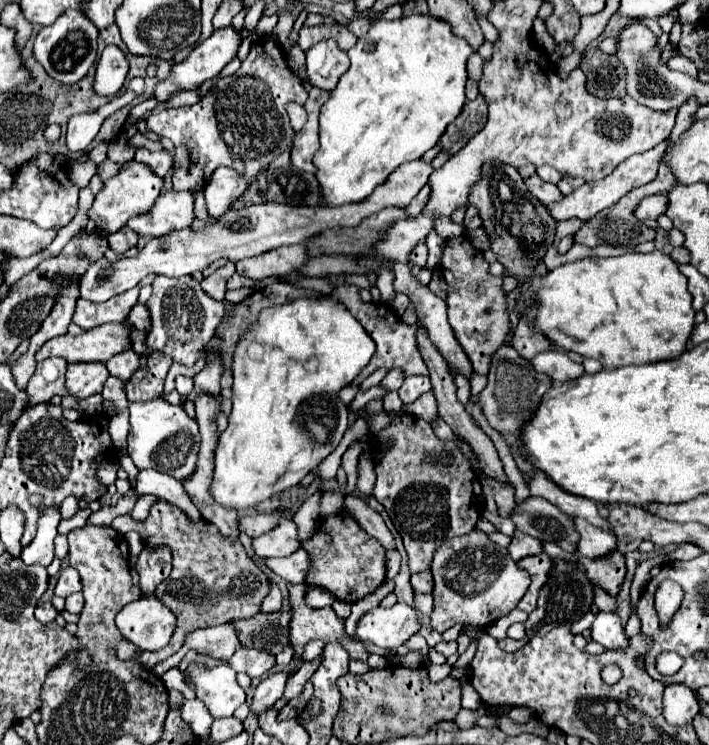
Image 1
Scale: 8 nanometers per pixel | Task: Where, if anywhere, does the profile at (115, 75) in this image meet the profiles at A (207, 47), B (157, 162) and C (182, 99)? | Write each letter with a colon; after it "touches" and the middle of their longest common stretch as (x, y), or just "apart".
A: apart
B: apart
C: apart

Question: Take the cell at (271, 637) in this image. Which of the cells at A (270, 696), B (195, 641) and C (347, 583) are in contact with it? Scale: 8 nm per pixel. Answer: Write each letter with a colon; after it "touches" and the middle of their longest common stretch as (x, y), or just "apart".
A: apart
B: touches (238, 634)
C: apart

